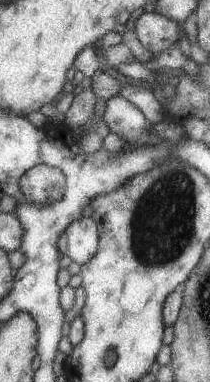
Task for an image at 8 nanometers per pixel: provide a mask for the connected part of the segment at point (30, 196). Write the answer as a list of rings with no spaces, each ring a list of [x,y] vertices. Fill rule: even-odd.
[[[35,165],[19,177],[19,189],[27,203],[53,203],[63,197],[65,177],[59,169]]]

